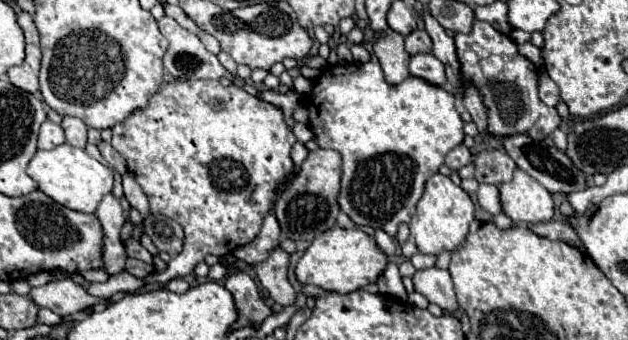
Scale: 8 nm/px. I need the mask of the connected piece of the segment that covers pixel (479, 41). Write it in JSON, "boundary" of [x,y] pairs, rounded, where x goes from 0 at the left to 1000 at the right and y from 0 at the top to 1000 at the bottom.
{"boundary":[[[756,62],[747,103],[725,103],[725,132],[737,232],[750,232],[769,274],[779,321],[779,391],[795,403],[839,391],[849,409],[868,409],[890,374],[893,344],[884,315],[871,315],[855,279],[855,197],[826,156],[817,115],[788,91],[772,62]]]}

